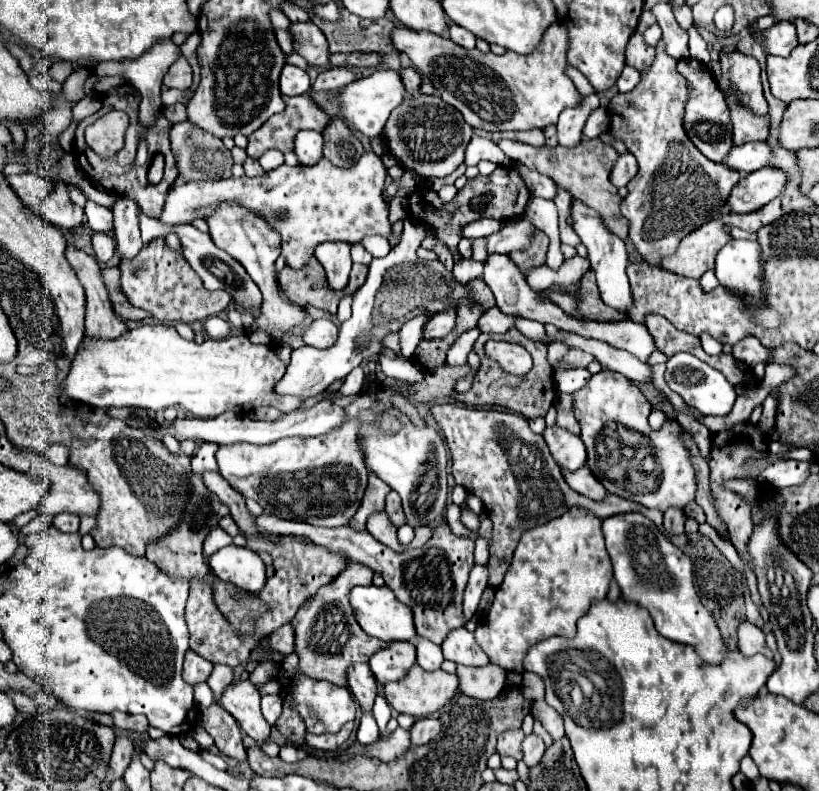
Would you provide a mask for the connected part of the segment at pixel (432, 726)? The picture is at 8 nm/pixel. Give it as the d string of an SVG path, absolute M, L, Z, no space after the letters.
M422 718L416 720L414 726L410 728L410 742L420 746L426 744L430 740L434 740L434 736L440 732L440 720L438 718Z

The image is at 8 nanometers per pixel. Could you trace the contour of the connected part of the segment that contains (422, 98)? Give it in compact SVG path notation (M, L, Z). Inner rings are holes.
M418 94L394 108L382 130L382 138L386 152L394 156L402 168L412 170L422 178L444 178L462 164L464 150L472 138L472 128L462 120L462 114L456 108L442 104L438 94Z

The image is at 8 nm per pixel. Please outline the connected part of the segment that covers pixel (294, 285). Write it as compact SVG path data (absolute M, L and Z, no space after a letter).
M314 258L302 270L284 268L278 274L278 284L290 302L294 302L298 306L316 306L316 308L328 310L330 314L336 314L340 298L344 298L346 294L352 294L356 288L360 288L366 280L366 274L368 274L368 266L356 264L356 278L352 280L352 284L342 292L334 292L326 284L324 268Z

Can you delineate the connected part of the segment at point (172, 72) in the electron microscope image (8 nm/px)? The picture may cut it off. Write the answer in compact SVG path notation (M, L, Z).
M182 56L176 64L170 66L170 70L168 70L166 76L164 76L164 84L166 84L168 88L178 88L178 90L190 88L190 84L192 84L192 68L190 68L190 64L186 62L184 56Z

